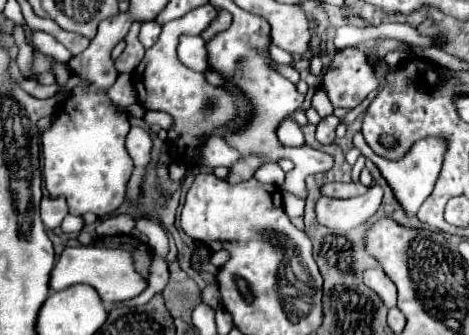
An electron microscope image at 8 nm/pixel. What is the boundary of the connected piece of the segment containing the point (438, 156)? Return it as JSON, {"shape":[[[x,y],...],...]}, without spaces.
{"shape":[[[360,132],[354,134],[354,146],[366,156],[370,158],[382,172],[382,176],[388,180],[388,184],[392,186],[398,202],[404,206],[404,210],[412,216],[418,212],[418,206],[430,196],[434,182],[438,178],[438,170],[442,166],[442,154],[444,154],[444,144],[438,138],[426,138],[426,140],[418,140],[414,144],[414,148],[408,150],[408,154],[404,154],[400,160],[388,160],[388,158],[380,158],[378,154],[374,154],[370,150],[370,146],[366,144],[364,136]]]}

